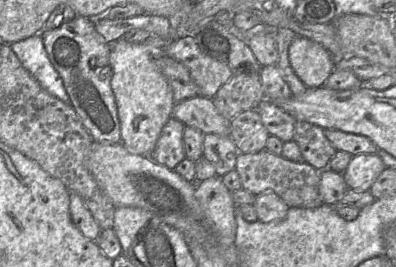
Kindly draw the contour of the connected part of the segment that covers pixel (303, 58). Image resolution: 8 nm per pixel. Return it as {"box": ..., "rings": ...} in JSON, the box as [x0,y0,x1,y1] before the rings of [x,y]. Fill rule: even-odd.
{"box":[289,36,336,88],"rings":[[[297,36],[289,46],[290,64],[307,88],[325,85],[335,69],[336,60],[321,44]]]}

